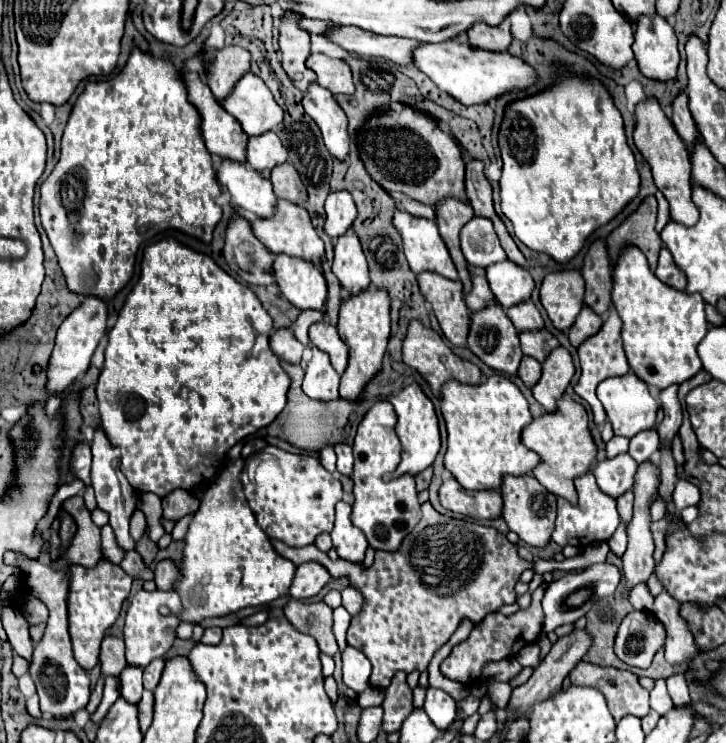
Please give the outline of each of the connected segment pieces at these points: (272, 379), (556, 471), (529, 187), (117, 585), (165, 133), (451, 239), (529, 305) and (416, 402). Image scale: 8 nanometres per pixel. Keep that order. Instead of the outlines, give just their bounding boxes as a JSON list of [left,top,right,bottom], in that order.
[[97,238,291,498],[521,398,597,504],[499,74,639,264],[69,560,133,672],[39,48,223,302],[433,198,473,294],[507,300,543,332],[389,382,441,476]]

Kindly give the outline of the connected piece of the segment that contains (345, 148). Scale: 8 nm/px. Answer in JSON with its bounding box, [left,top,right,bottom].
[303,84,349,160]

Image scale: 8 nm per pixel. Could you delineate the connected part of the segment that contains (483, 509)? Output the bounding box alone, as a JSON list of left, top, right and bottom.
[439,478,503,520]

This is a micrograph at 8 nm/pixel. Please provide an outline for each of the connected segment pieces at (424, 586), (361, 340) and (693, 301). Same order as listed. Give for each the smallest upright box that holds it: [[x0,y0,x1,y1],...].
[[271,502,537,690],[339,288,389,400],[613,246,707,390]]

